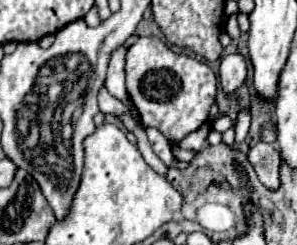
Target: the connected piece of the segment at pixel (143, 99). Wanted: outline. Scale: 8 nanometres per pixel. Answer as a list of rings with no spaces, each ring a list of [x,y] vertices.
[[[139,37],[139,41],[127,49],[125,75],[127,75],[127,93],[135,109],[139,111],[139,117],[143,119],[145,125],[159,129],[173,149],[179,149],[177,143],[189,133],[197,131],[207,121],[209,109],[217,93],[217,77],[205,61],[199,61],[187,55],[177,55],[157,37]]]

